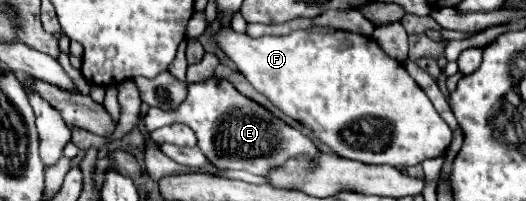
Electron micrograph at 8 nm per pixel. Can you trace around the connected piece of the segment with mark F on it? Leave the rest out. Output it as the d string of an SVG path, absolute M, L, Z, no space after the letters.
M220 28L216 40L260 94L264 94L286 116L314 132L322 144L346 160L362 164L390 164L398 170L406 170L428 158L442 156L452 142L450 126L434 110L424 90L412 80L404 64L390 58L372 38L344 30L328 34L296 30L286 36L250 38L248 34L238 34L232 28Z

